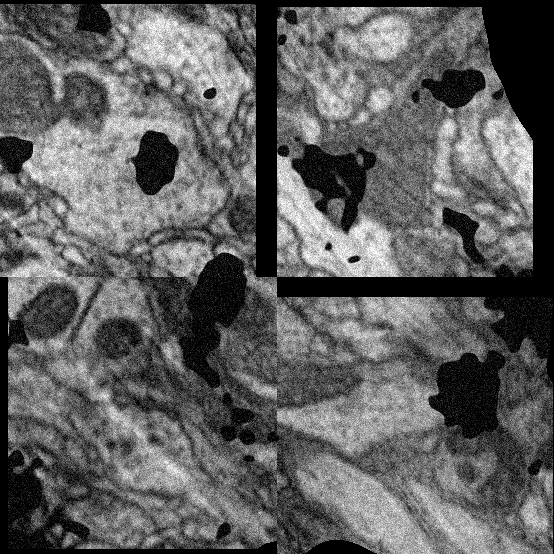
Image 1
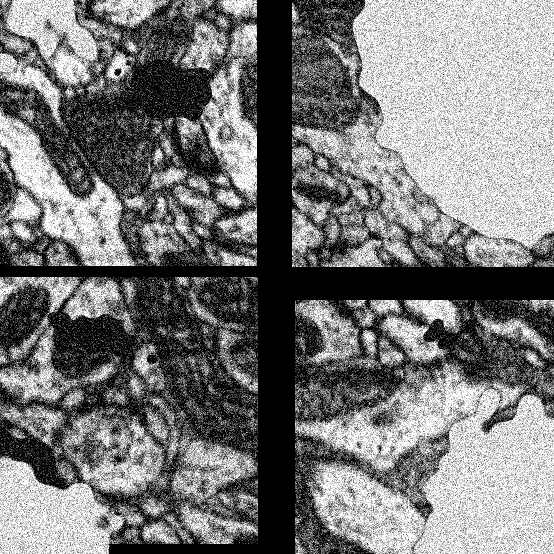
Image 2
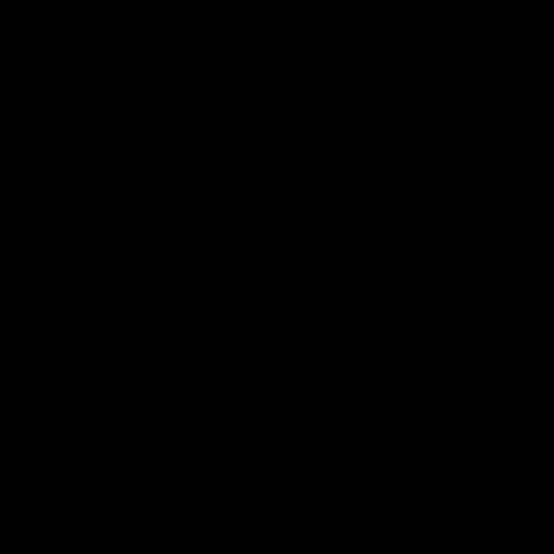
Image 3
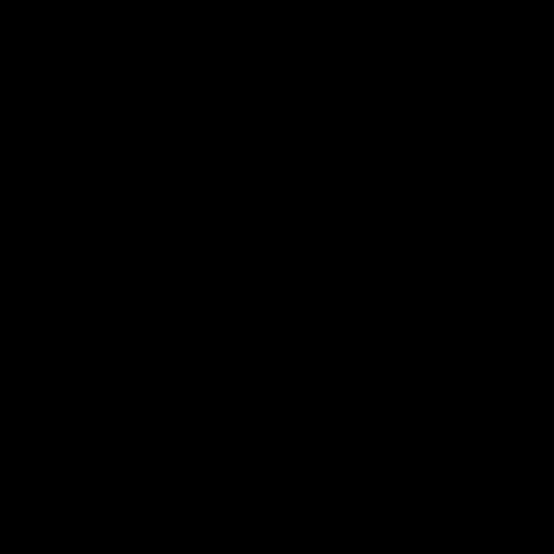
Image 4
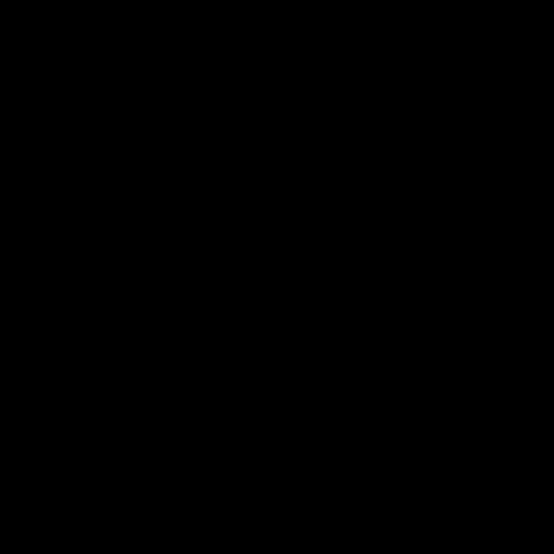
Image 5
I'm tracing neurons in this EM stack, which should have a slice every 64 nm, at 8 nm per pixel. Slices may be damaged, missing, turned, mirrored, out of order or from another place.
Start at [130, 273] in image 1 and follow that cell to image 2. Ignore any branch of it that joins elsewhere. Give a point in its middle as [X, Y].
[434, 259]

